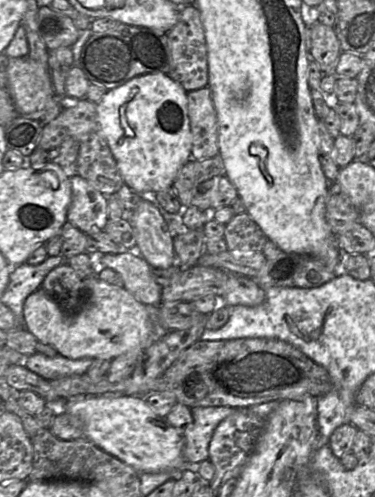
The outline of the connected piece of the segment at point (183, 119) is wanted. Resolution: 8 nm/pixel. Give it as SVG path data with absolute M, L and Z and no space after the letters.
M146 73L108 90L96 104L96 112L124 183L158 205L156 193L172 187L180 168L191 158L187 91L165 73Z

